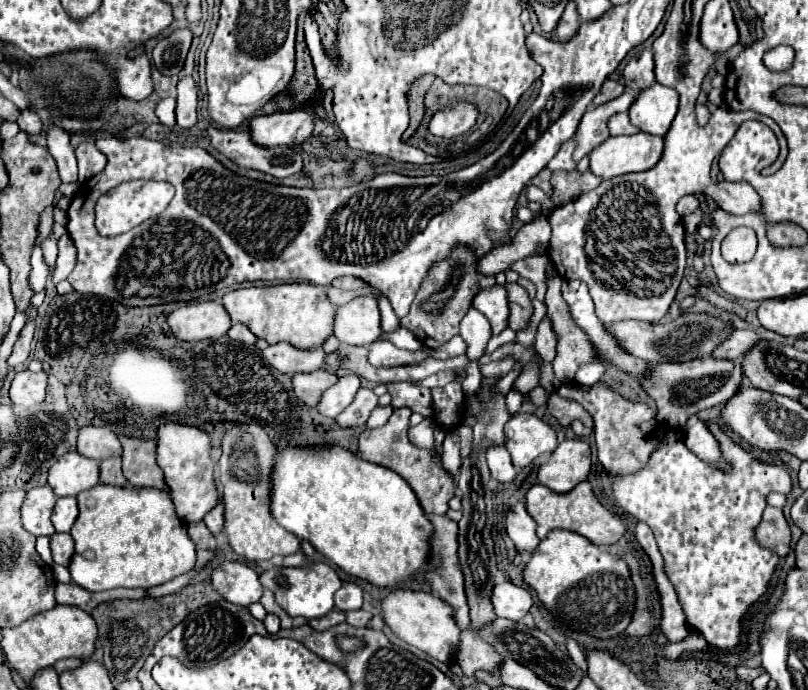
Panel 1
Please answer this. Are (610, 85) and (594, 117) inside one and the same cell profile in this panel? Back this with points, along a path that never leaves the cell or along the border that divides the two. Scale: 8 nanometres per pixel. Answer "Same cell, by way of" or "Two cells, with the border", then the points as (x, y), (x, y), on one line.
Two cells, with the border (592, 106), (597, 107), (605, 104), (605, 102), (610, 102), (621, 96), (626, 89)

